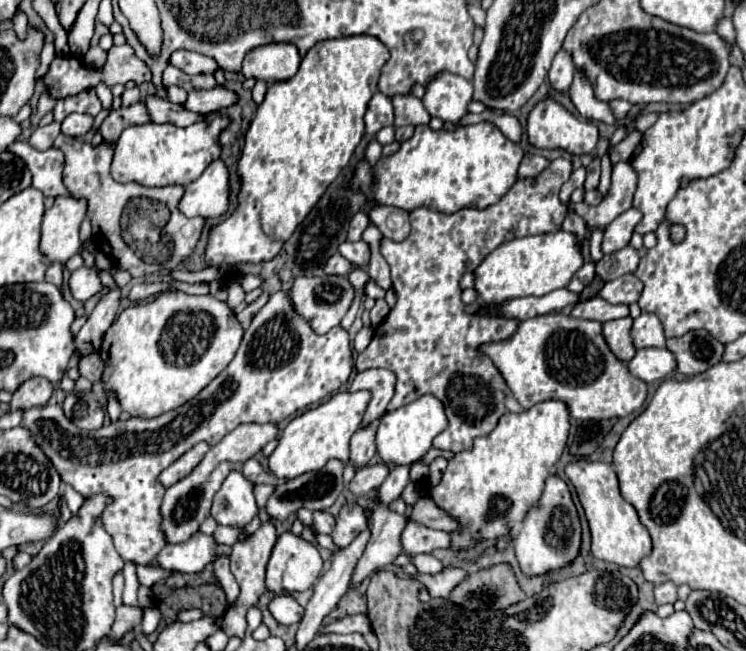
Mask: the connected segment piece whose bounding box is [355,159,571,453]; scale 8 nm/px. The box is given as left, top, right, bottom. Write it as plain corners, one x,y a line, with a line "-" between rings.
555,159
539,175
519,179
495,205
485,209
463,207
455,213
417,207
411,211
411,235
405,241
395,243
383,239
381,253
391,267
397,303
375,329
369,347
359,353
355,367
357,371
385,367
397,375
395,397
389,403
389,411
425,393
439,397
445,405
449,425
443,435
435,437
433,447
437,449
455,453
471,449
473,439
491,433
503,413
523,411
499,369
479,349
485,343
511,339
519,321
499,315
497,303
483,305
477,313
467,313
459,281
467,271
477,269
499,245
517,237
561,229
567,205
559,201
559,191
569,175
571,161

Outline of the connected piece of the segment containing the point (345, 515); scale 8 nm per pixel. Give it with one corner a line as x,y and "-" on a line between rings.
345,503
339,511
337,517
337,525
331,533
335,545
339,547
347,547
361,531
365,531
369,525
369,517
365,513
363,507
359,507
357,503

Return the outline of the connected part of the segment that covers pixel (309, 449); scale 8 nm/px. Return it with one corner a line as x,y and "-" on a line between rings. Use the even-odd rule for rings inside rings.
337,391
315,409
297,415
279,435
279,445
269,457
269,469
277,479
293,479
309,471
319,471
329,459
349,461
349,439
357,431
371,401
369,391

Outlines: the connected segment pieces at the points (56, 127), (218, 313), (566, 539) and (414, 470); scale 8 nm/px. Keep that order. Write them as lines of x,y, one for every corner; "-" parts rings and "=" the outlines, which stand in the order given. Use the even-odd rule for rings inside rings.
53,121
53,123
45,125
45,127
37,127
35,133
29,137
29,143
31,143
35,149
45,151
45,149
53,147
53,141
55,141
55,137
59,135
59,131
61,131
61,125
59,125
57,121
=
163,291
159,293
155,299
151,301
141,301
141,303
133,303
129,305
125,311
121,311
121,315
113,321
113,325
107,329
105,337
103,337
103,343
101,343
101,349
99,349
99,357
103,359
105,363
105,371
103,371
103,387
105,389
113,389
117,393
117,399
121,403
121,409
127,411
131,417
157,417
161,413
167,413
171,409
177,409
181,407
183,403
187,403
189,399
193,399
203,387
207,387
227,365
229,361
235,357
237,349
239,349
239,343
241,343
241,337
243,337
243,327
241,323
237,321
235,313
227,307
225,301
217,301
213,295
187,295
183,291
=
551,475
545,481
541,499
537,501
537,505
533,505
527,511
521,531
517,533
517,537
513,537
513,549
517,561
525,573
541,575
545,571
559,569
569,561
573,561
575,555
579,553
579,543
581,543
581,525
579,525
577,509
571,501
569,487
563,479
=
415,461
415,463
411,463
409,473
411,473
411,481
419,483
419,481
423,481
429,475
429,465
423,463
423,461

